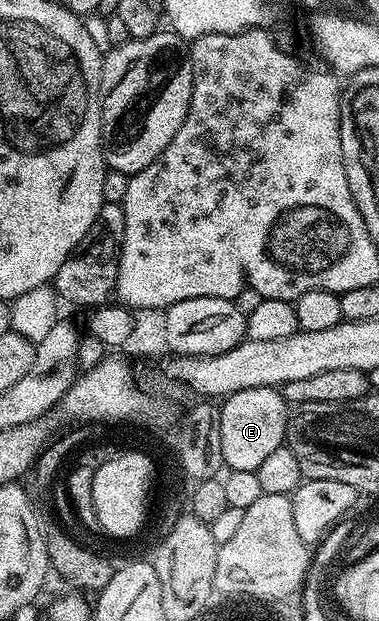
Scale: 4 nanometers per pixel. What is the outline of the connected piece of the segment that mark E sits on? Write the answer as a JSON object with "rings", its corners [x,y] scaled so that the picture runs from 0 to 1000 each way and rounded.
{"rings":[[[731,625],[631,628],[591,639],[580,659],[580,717],[588,718],[596,755],[675,760],[707,734],[752,715],[768,663]]]}

